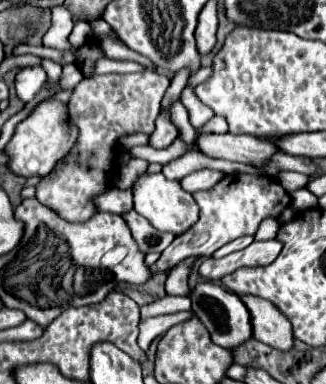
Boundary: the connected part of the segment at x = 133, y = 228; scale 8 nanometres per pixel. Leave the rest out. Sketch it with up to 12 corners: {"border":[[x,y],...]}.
{"border":[[124,212],[138,248],[164,252],[174,236],[148,224],[138,212]]}

